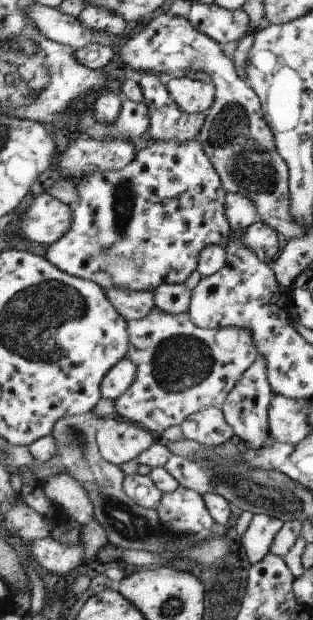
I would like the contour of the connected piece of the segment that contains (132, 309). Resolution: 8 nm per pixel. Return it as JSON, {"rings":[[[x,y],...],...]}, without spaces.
{"rings":[[[109,288],[106,295],[116,310],[127,320],[140,320],[156,306],[156,296],[149,291]]]}

